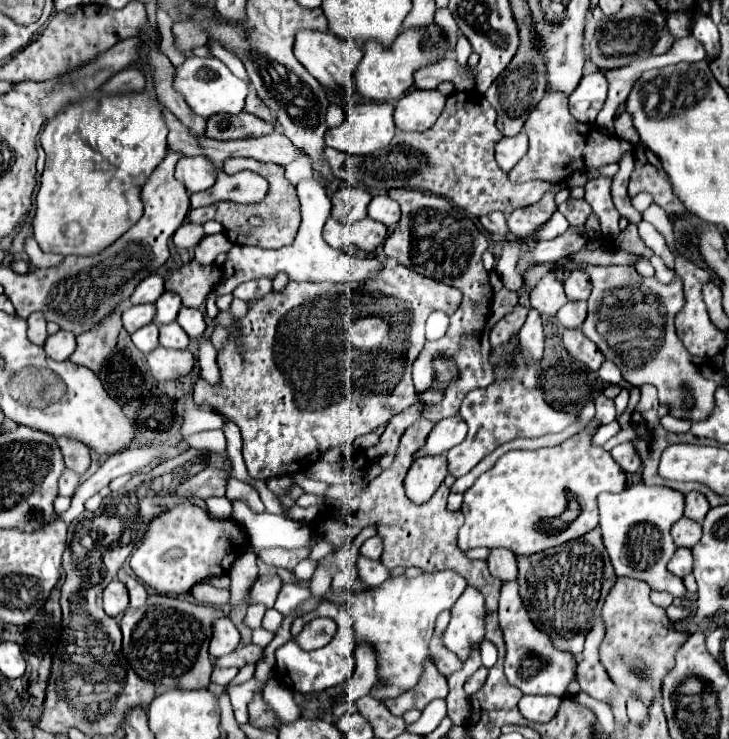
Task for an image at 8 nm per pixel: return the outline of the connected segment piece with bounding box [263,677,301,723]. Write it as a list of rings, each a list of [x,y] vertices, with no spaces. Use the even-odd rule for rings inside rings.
[[[271,677],[267,681],[267,685],[263,689],[263,697],[271,705],[271,709],[275,711],[275,715],[281,723],[291,723],[291,721],[299,719],[301,707],[295,705],[293,691],[287,689],[287,685],[279,683],[275,677]]]

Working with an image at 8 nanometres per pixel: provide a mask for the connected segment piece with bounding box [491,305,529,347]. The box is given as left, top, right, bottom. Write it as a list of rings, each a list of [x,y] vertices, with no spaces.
[[[517,305],[507,317],[503,317],[501,321],[495,323],[495,329],[491,329],[491,347],[501,347],[505,345],[523,325],[525,317],[527,317],[527,307],[525,305]]]

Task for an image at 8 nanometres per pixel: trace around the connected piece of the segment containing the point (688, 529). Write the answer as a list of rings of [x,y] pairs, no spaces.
[[[681,517],[673,527],[671,527],[671,537],[675,541],[677,547],[689,547],[695,545],[701,537],[701,525],[687,519],[687,517]]]

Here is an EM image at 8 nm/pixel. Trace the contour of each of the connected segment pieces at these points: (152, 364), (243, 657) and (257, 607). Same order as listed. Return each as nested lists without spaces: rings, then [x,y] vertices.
[[[157,347],[147,355],[149,369],[157,381],[171,381],[179,379],[183,375],[189,375],[195,367],[195,355],[185,349],[185,351],[171,351],[165,347]]]
[[[245,645],[245,647],[239,647],[239,649],[235,649],[235,653],[229,653],[229,655],[225,655],[225,657],[219,657],[217,661],[215,661],[215,665],[219,665],[219,667],[243,667],[243,665],[247,665],[247,663],[259,663],[259,661],[263,661],[263,647],[257,647],[257,645]]]
[[[251,603],[251,605],[247,607],[245,623],[247,623],[251,629],[257,629],[257,627],[261,627],[263,613],[265,613],[265,605],[263,605],[263,603]]]

